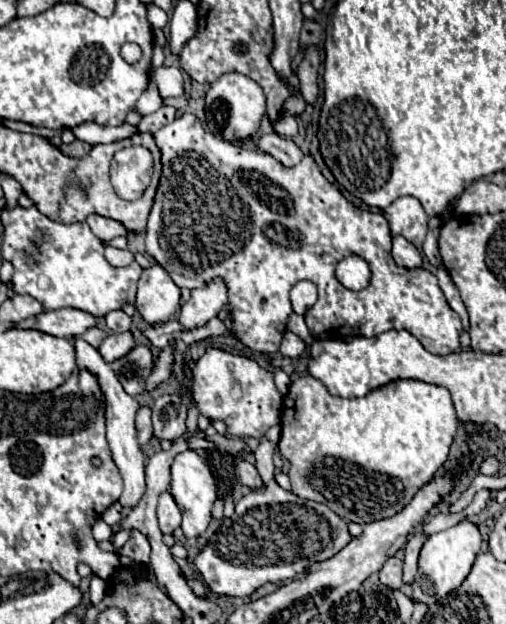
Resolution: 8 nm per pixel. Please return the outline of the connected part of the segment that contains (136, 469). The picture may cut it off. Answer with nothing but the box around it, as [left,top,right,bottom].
[74,339,146,507]

